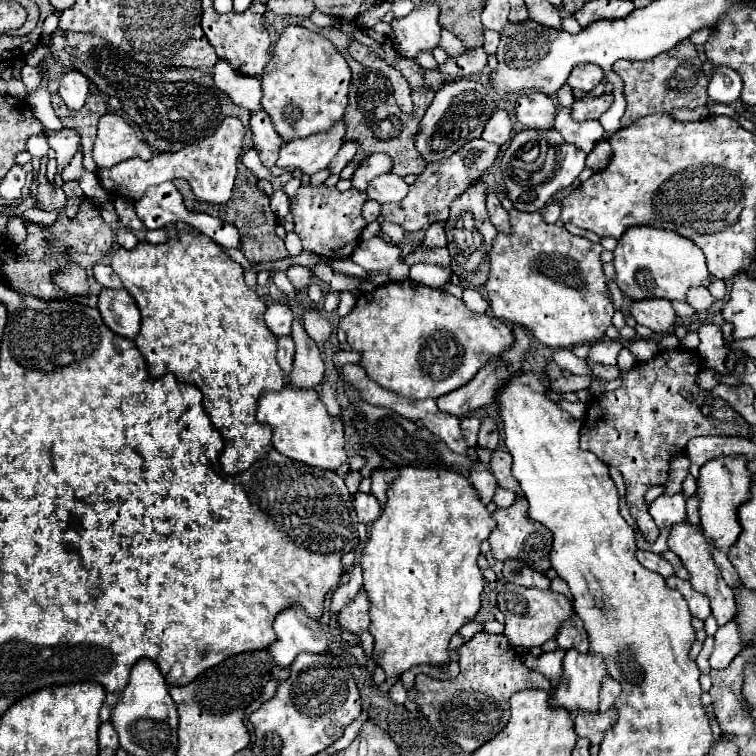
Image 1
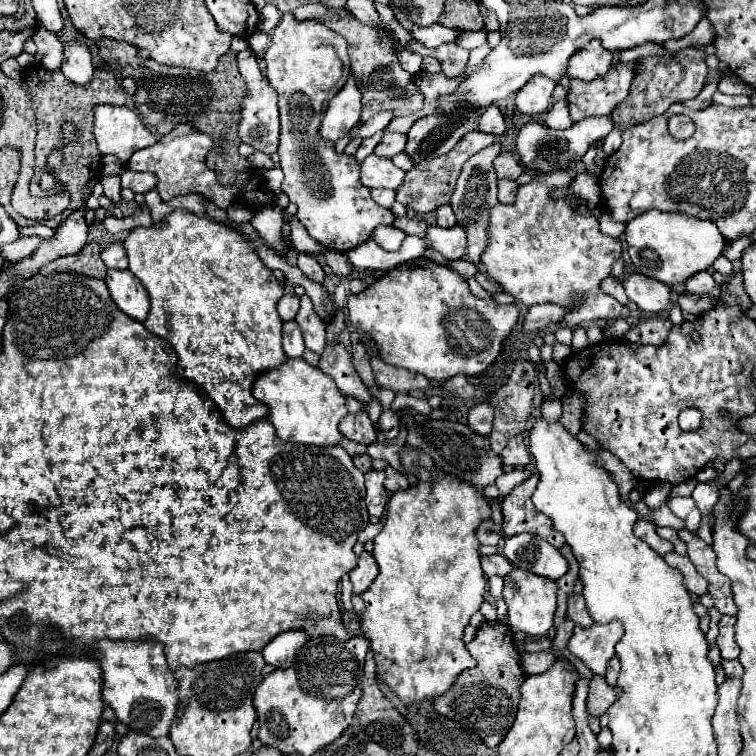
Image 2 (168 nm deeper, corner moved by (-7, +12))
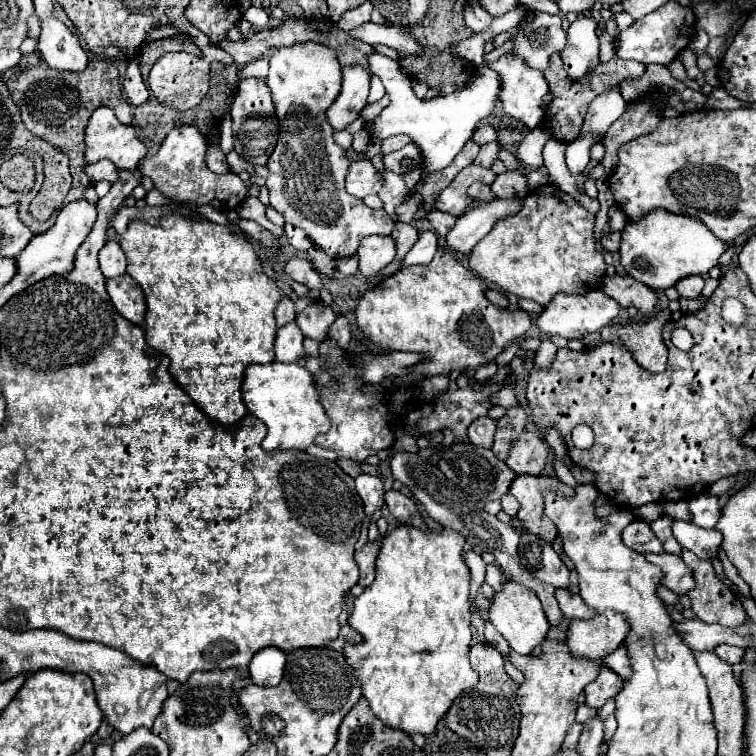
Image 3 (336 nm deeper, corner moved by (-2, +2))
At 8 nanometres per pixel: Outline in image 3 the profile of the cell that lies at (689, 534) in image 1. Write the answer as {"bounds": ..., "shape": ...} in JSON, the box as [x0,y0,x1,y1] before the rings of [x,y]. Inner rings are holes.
{"bounds":[682,550,746,626],"shape":[[[682,550],[682,560],[692,568],[696,588],[688,594],[692,610],[702,622],[718,622],[722,626],[740,626],[746,620],[740,598],[716,576],[708,560],[698,558],[690,550]]]}

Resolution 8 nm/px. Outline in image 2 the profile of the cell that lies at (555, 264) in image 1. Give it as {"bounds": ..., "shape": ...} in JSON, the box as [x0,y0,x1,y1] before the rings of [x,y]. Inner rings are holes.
{"bounds":[481,170,623,328],"shape":[[[555,170],[551,174],[537,176],[533,182],[521,186],[517,192],[517,200],[511,206],[497,204],[495,208],[491,208],[489,226],[487,226],[487,248],[481,254],[481,262],[487,274],[495,282],[499,282],[507,294],[515,296],[519,302],[527,306],[543,304],[543,302],[567,304],[569,294],[577,296],[579,300],[571,300],[571,318],[563,318],[563,324],[575,328],[575,326],[585,326],[593,320],[619,318],[623,306],[615,298],[603,294],[599,288],[601,280],[611,274],[613,262],[621,256],[619,240],[601,234],[599,220],[589,208],[579,212],[579,208],[573,208],[573,204],[567,202],[565,196],[557,200],[549,198],[553,190],[557,190],[559,186],[569,186],[571,182],[573,176],[567,170]]]}

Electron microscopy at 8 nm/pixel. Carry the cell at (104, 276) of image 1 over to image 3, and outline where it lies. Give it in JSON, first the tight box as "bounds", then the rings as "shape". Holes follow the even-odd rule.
{"bounds":[100,240,126,278],"shape":[[[108,240],[100,250],[100,270],[104,278],[116,278],[126,274],[126,256],[116,240]]]}

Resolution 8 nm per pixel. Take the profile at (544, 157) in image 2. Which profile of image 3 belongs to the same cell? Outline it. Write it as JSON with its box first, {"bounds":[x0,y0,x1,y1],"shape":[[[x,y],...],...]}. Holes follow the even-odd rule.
{"bounds":[580,90,626,136],"shape":[[[618,90],[600,94],[600,98],[590,104],[590,110],[588,110],[582,130],[580,130],[580,136],[584,136],[584,134],[602,136],[610,128],[610,124],[622,116],[622,110],[626,110],[626,100],[620,96]]]}

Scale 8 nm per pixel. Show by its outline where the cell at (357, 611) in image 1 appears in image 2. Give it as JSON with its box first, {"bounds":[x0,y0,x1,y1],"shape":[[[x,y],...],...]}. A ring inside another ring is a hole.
{"bounds":[349,552,377,594],"shape":[[[363,552],[359,556],[359,564],[349,574],[349,578],[353,582],[353,588],[355,588],[353,592],[355,594],[363,594],[371,586],[371,582],[377,578],[377,562],[375,562],[375,558],[373,558],[371,552]]]}

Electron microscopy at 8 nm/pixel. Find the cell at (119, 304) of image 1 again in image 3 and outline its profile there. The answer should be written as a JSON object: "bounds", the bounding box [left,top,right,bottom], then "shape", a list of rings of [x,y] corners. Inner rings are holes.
{"bounds":[106,276,146,326],"shape":[[[118,276],[112,280],[106,280],[106,290],[110,294],[110,300],[114,308],[130,322],[142,326],[144,322],[144,312],[146,312],[146,302],[140,286],[128,276]]]}

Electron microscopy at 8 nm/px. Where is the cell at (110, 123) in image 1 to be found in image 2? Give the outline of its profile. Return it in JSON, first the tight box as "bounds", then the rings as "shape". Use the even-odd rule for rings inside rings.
{"bounds":[93,104,155,162],"shape":[[[99,104],[93,112],[93,134],[99,152],[115,154],[127,162],[133,152],[153,146],[155,136],[143,126],[138,114],[127,106]]]}

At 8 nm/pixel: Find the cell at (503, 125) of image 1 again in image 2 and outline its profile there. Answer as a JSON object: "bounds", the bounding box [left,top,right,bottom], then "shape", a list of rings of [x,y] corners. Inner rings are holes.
{"bounds":[479,104,505,136],"shape":[[[493,104],[485,110],[485,114],[481,114],[479,118],[479,130],[485,134],[493,134],[493,136],[501,136],[505,132],[505,120],[503,114],[499,112],[499,108]]]}

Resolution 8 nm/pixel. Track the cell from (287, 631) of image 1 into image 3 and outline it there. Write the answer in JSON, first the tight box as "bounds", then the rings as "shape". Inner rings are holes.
{"bounds":[248,648,286,686],"shape":[[[268,648],[260,650],[254,654],[248,670],[252,676],[254,684],[262,686],[278,686],[278,682],[284,676],[284,664],[286,664],[286,654],[278,648]]]}

